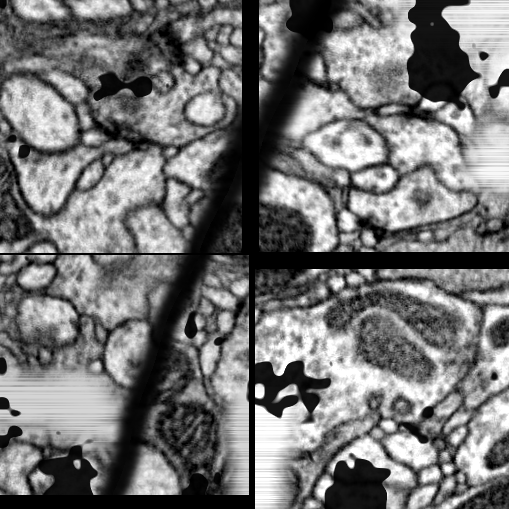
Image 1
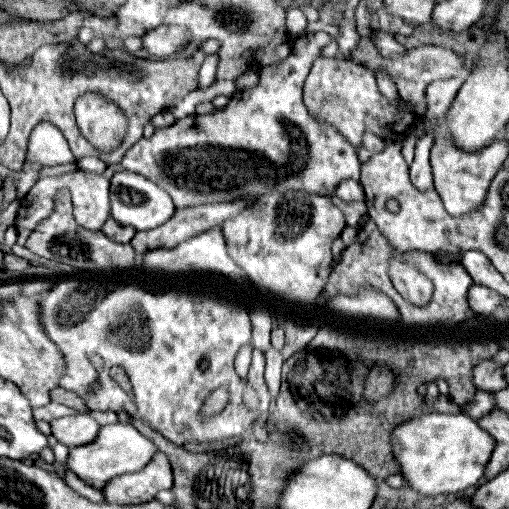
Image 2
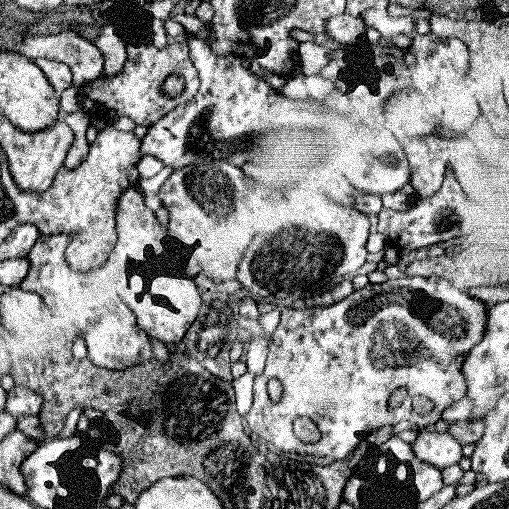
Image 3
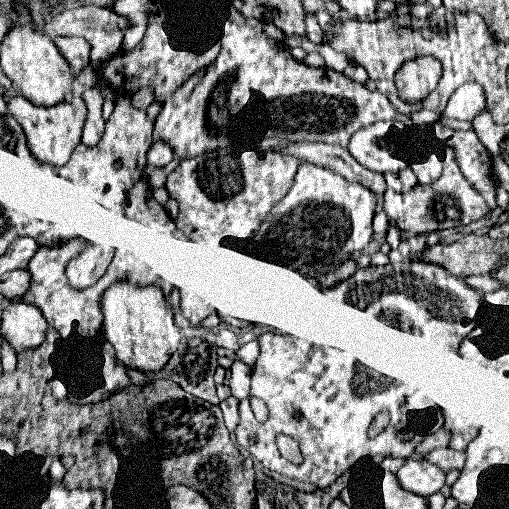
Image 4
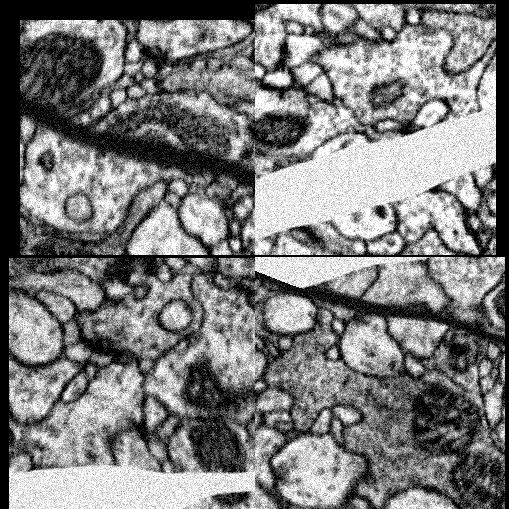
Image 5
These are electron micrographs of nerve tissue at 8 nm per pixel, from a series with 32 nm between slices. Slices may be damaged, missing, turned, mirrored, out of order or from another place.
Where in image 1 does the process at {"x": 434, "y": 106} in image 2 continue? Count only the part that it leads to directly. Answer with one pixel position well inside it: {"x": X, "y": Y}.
{"x": 71, "y": 88}

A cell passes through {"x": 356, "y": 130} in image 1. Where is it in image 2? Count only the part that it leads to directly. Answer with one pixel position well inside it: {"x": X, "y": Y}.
{"x": 134, "y": 202}

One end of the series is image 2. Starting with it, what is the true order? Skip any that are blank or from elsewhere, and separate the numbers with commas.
2, 4, 3, 5, 1

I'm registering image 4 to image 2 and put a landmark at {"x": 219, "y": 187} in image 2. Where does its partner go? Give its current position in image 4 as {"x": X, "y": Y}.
{"x": 301, "y": 129}

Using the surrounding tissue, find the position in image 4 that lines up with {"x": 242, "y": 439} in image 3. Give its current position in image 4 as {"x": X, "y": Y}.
{"x": 232, "y": 450}

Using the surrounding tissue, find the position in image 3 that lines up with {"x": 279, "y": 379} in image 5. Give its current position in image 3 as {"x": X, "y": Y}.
{"x": 24, "y": 376}

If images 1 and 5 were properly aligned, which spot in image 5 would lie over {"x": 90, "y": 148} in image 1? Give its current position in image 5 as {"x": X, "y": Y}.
{"x": 74, "y": 363}

